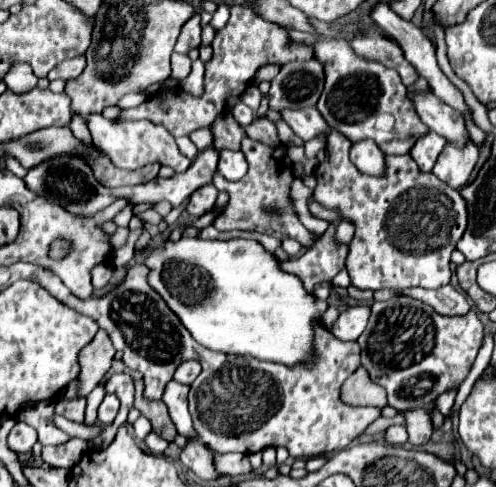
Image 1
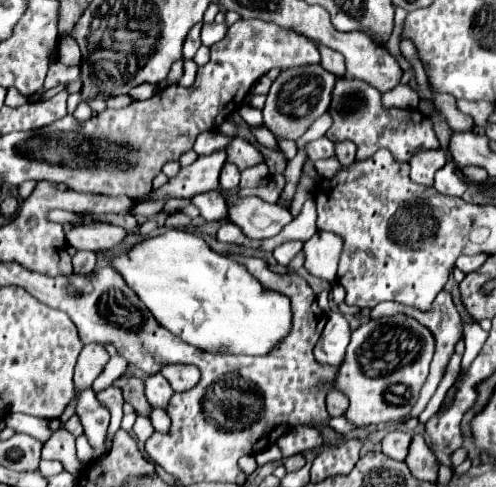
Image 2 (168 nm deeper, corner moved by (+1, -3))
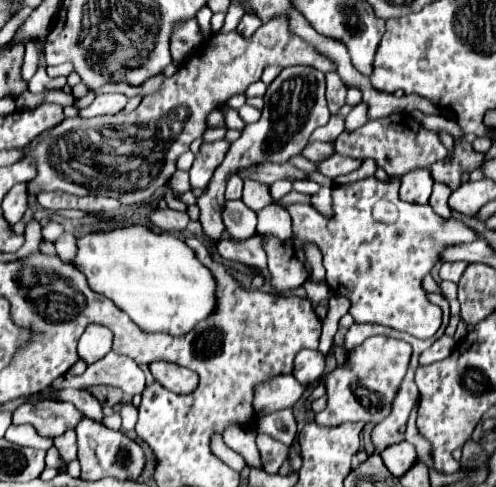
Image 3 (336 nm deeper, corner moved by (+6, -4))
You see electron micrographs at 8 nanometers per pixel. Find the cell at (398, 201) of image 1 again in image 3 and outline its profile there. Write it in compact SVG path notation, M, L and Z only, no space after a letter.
M365 178L353 184L343 184L333 188L333 218L323 218L315 212L313 206L305 204L285 204L291 222L293 222L293 236L291 236L291 248L295 256L299 254L301 262L287 264L287 240L279 240L273 234L263 236L263 248L267 252L267 270L269 270L269 282L275 288L275 292L285 292L291 288L299 288L305 282L305 260L303 260L303 244L313 242L323 252L323 266L327 270L327 286L333 294L343 294L351 302L351 316L355 322L371 322L371 324L383 324L397 330L403 330L407 334L413 334L415 338L431 338L439 326L441 326L441 308L435 304L429 304L425 290L421 288L421 278L429 274L429 270L439 262L439 252L445 246L459 244L459 242L473 242L479 236L469 230L465 224L457 220L443 220L437 216L429 204L407 204L399 200L399 180L391 178L387 184L379 182L377 178Z

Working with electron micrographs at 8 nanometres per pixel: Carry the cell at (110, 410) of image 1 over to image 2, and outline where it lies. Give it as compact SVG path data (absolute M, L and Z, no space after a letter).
M86 389L78 397L78 407L76 413L84 425L84 433L94 447L94 455L100 457L104 453L104 439L106 439L106 429L110 423L110 413L106 407L98 403L98 397L92 389Z

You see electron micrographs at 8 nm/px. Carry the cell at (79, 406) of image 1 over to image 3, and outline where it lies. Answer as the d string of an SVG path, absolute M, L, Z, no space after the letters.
M67 432L59 438L55 438L53 444L55 444L59 456L63 458L63 462L69 464L71 460L77 458L77 436L75 436L75 432Z

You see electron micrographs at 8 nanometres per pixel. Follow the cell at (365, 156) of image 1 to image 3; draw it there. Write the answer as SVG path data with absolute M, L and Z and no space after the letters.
M311 142L311 144L307 144L303 148L301 156L307 158L307 160L311 160L311 162L321 162L321 160L329 158L333 152L335 152L333 150L333 144L327 144L327 142Z

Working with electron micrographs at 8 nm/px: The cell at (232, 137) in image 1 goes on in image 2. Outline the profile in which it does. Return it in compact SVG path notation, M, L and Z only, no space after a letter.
M234 137L234 139L228 143L226 153L228 153L228 161L234 163L234 165L238 165L240 171L246 169L246 167L250 167L250 165L256 165L256 163L264 161L262 153L260 153L254 145L250 145L248 141L244 141L244 139L240 139L240 137Z

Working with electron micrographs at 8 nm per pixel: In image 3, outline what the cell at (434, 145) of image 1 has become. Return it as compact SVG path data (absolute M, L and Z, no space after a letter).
M415 170L401 178L399 196L401 200L411 204L427 204L431 196L431 186L433 186L433 178L429 170Z

